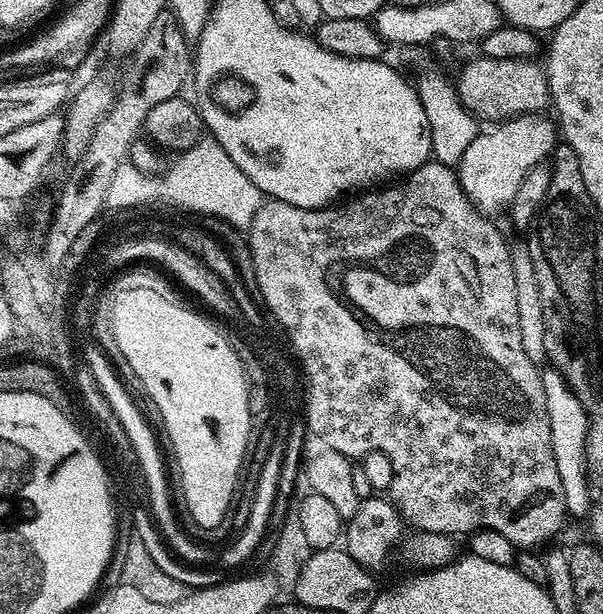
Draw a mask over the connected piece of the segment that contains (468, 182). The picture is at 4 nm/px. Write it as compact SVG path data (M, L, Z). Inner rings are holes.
M543 113L513 117L497 125L492 132L479 133L468 146L456 166L456 173L469 202L480 212L492 216L504 206L509 207L529 170L552 154L558 142L558 128L553 119L546 117Z

